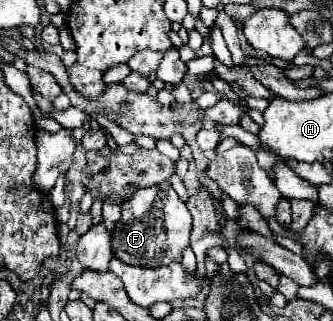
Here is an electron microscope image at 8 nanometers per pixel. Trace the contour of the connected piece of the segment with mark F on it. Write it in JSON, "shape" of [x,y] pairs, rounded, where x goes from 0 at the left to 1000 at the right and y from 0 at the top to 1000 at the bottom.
{"shape":[[[508,573],[411,592],[393,623],[369,629],[369,679],[339,710],[339,785],[375,822],[471,835],[520,810],[544,810],[544,785],[568,766],[574,673],[556,629]]]}

